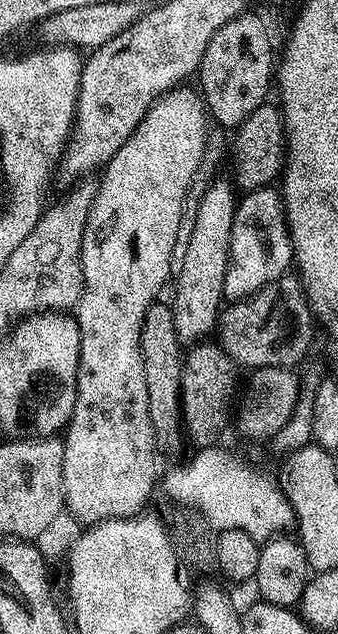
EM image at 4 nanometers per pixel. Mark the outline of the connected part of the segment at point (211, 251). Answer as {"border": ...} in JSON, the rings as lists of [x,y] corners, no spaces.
{"border":[[[212,182],[205,188],[204,195],[200,198],[200,207],[196,210],[196,219],[192,222],[192,231],[187,231],[187,242],[178,258],[178,269],[174,274],[176,295],[170,298],[170,305],[174,328],[184,344],[202,343],[215,331],[222,303],[225,301],[230,232],[238,201],[233,183],[228,182]]]}

